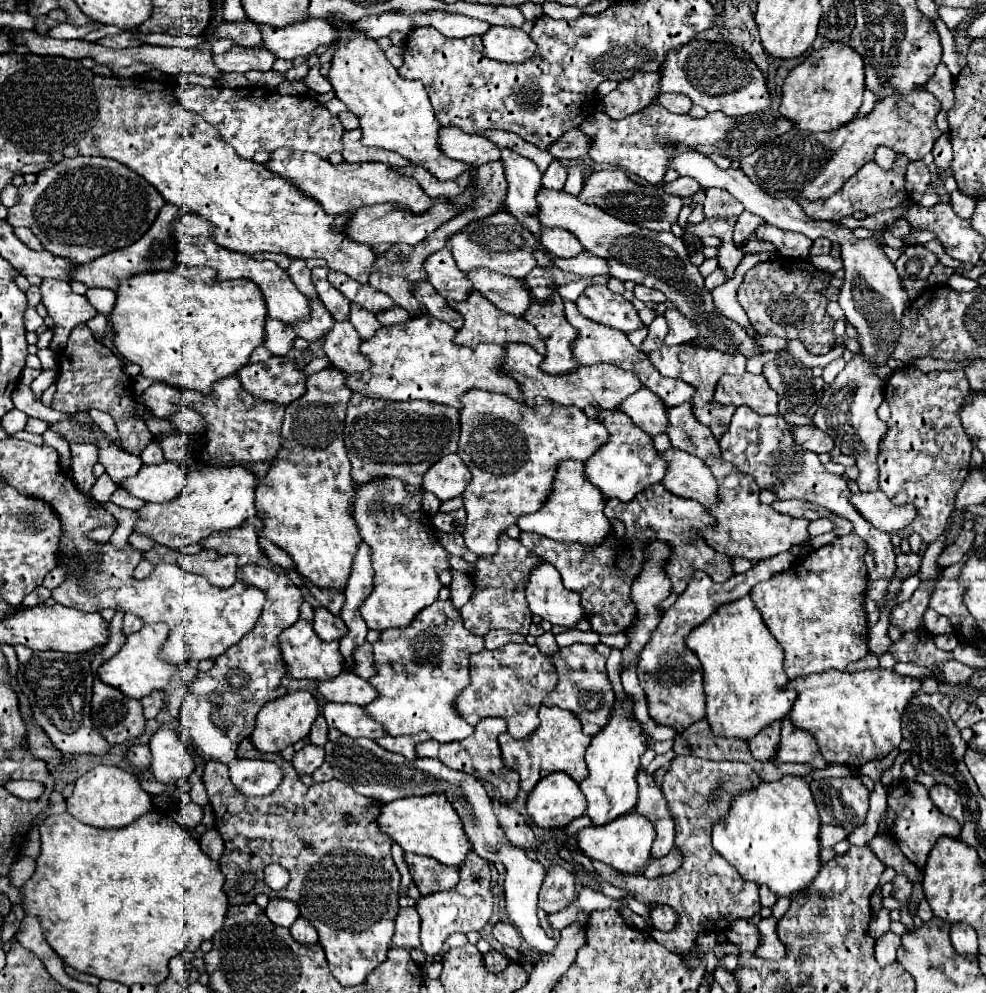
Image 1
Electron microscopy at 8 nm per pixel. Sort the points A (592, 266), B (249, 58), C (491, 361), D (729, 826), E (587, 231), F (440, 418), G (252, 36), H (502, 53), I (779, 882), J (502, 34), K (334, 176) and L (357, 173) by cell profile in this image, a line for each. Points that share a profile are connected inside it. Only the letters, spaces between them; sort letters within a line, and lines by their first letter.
A
B
C
D I
E
F
G
H J
K L

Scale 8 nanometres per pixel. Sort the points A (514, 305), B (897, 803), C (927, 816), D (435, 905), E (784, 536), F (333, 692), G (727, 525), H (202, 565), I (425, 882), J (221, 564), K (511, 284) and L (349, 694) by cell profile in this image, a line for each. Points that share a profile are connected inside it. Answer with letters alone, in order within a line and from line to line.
A K
B C
D
E G
F L
H J
I

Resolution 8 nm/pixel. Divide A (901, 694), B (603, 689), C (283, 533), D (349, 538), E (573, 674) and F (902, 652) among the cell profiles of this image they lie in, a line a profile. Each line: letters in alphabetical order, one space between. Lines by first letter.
A
B E
C D
F

